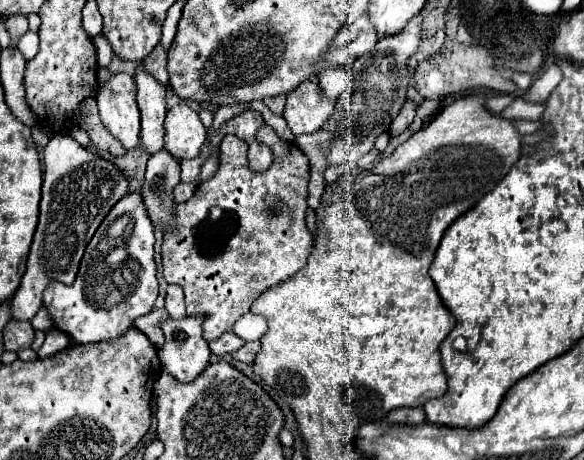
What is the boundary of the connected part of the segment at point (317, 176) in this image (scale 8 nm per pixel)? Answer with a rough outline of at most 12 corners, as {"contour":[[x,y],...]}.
{"contour":[[330,130],[296,136],[310,160],[308,206],[318,208],[328,168]]}

